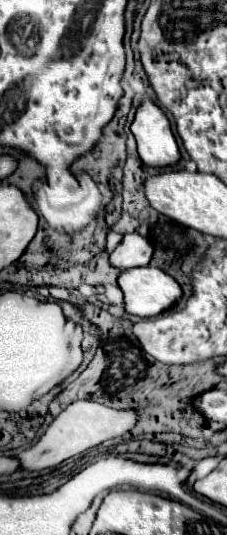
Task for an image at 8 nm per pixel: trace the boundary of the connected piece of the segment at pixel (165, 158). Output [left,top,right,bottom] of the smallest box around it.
[130,100,180,168]

